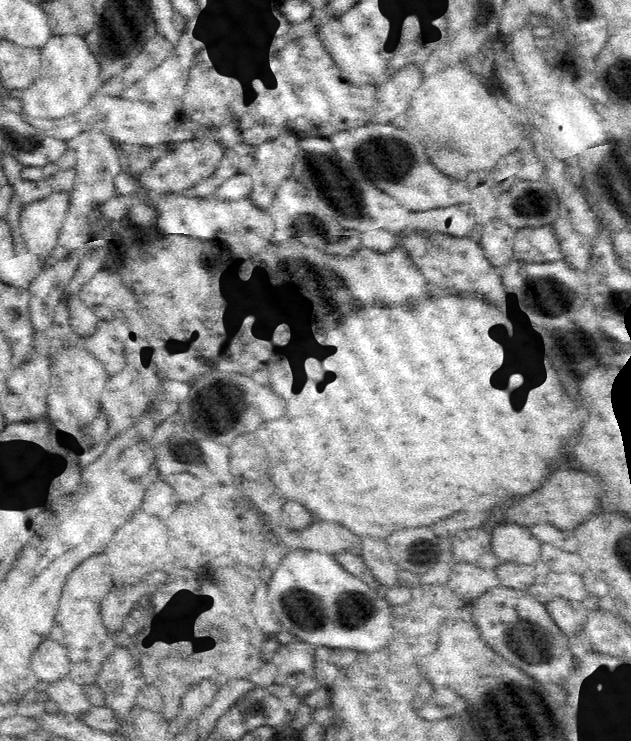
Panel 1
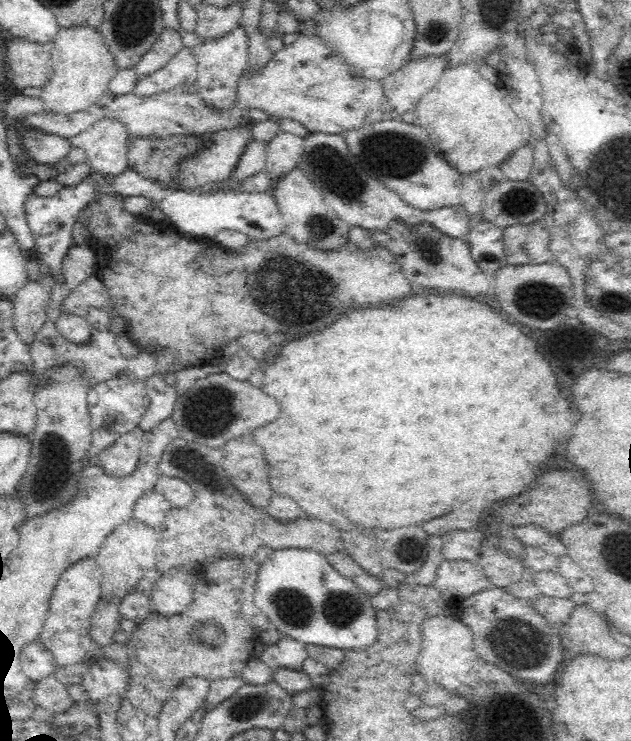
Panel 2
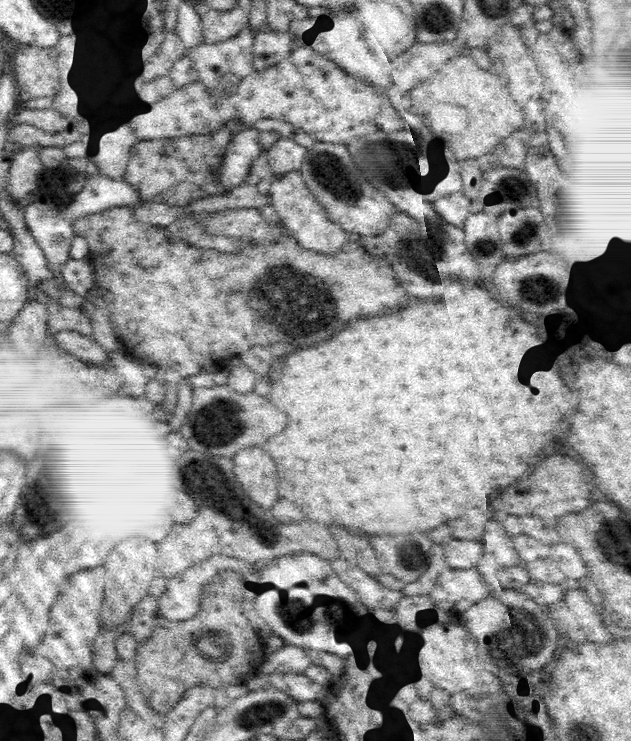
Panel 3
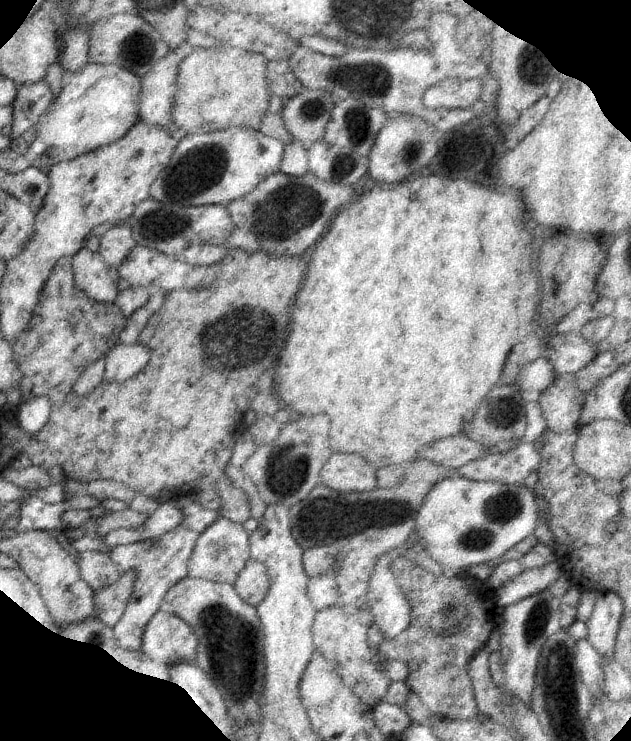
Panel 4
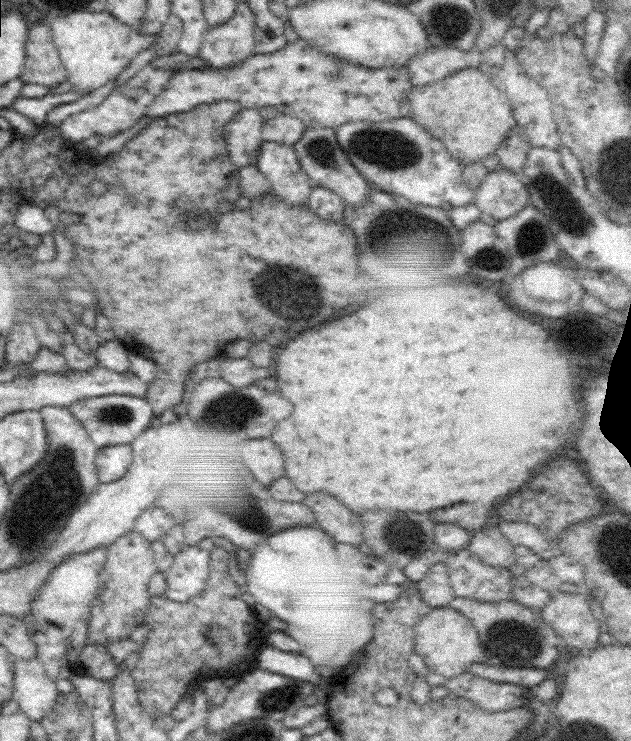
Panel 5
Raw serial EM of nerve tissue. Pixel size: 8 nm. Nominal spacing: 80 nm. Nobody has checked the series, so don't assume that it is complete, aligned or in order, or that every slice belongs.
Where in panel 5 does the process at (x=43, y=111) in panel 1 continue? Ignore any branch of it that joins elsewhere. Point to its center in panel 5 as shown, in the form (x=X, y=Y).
(x=95, y=49)

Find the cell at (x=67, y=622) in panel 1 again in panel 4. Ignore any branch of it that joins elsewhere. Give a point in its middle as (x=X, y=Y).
(x=340, y=716)

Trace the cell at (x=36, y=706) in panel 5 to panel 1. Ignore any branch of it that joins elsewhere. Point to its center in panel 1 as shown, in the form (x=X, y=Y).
(x=67, y=693)

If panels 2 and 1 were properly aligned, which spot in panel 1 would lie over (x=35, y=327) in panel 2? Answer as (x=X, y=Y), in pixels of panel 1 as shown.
(x=46, y=325)

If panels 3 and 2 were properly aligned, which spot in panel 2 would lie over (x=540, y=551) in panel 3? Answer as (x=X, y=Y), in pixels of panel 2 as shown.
(x=543, y=562)

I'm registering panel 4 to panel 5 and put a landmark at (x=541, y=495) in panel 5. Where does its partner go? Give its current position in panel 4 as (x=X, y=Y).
(x=557, y=280)

